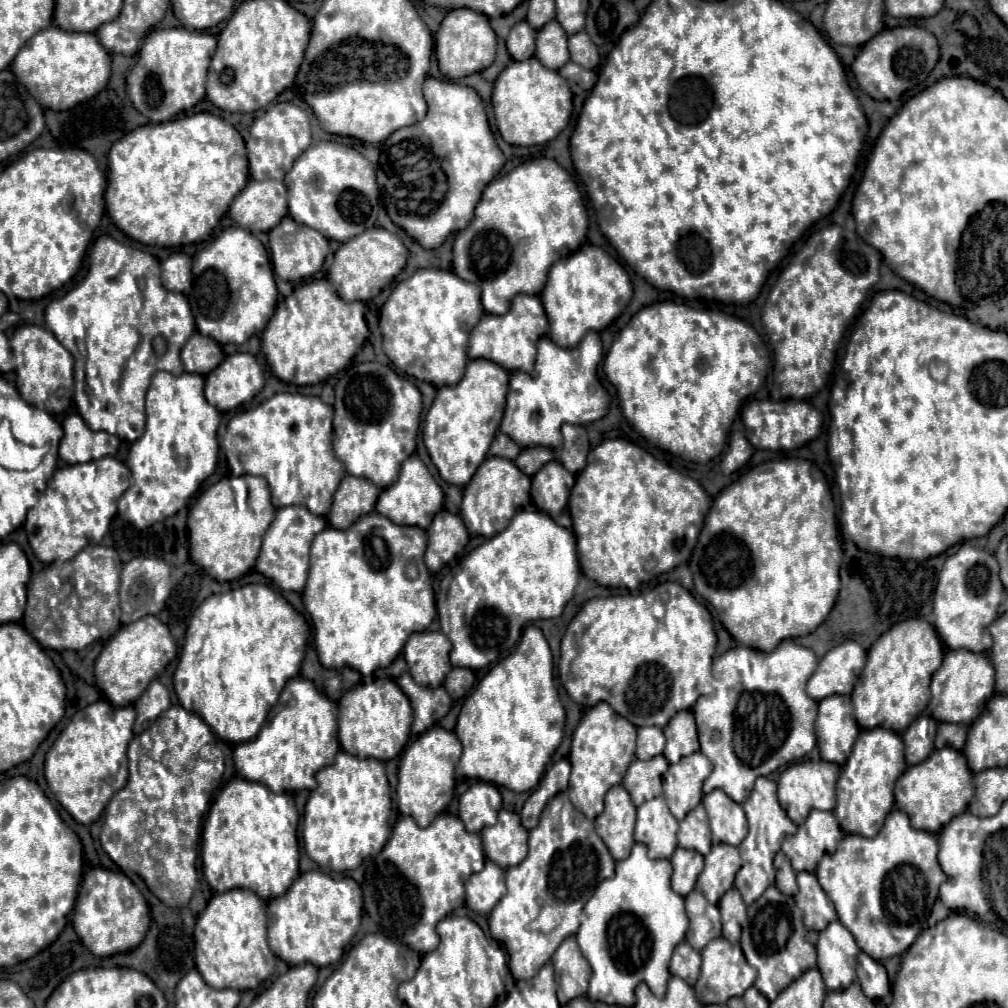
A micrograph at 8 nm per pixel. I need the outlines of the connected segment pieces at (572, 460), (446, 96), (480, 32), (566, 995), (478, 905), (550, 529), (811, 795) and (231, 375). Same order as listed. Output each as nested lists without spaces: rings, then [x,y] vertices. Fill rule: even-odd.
[[[565,424],[563,428],[563,450],[561,450],[561,464],[569,468],[569,472],[577,474],[585,466],[585,458],[589,452],[587,430],[583,426]]]
[[[429,76],[423,84],[423,96],[429,108],[425,120],[417,122],[415,126],[399,128],[379,144],[381,158],[377,166],[377,182],[389,218],[423,248],[437,248],[451,232],[463,230],[471,222],[481,192],[499,174],[501,166],[505,164],[505,156],[491,134],[483,100],[473,88]]]
[[[471,8],[451,10],[443,18],[443,22],[435,34],[435,56],[439,62],[439,70],[443,76],[447,76],[451,80],[465,78],[469,74],[481,72],[487,66],[491,66],[491,62],[495,58],[495,46],[497,46],[497,36],[493,32],[493,28],[489,26],[489,18],[485,14],[473,12]]]
[[[569,936],[561,942],[557,952],[551,956],[551,964],[556,973],[557,998],[561,1006],[577,996],[587,994],[591,968],[577,948],[575,936]]]
[[[485,860],[483,872],[473,874],[465,882],[465,892],[467,892],[467,908],[479,912],[479,914],[489,914],[497,900],[505,894],[505,872],[499,868],[495,862]]]
[[[519,510],[503,532],[460,558],[441,580],[436,606],[443,634],[453,642],[451,664],[479,670],[505,658],[513,652],[525,622],[561,616],[565,604],[573,598],[577,580],[579,562],[573,532],[557,526],[545,512]]]
[[[819,760],[819,762],[791,764],[787,770],[781,772],[779,782],[777,782],[779,802],[795,824],[803,824],[805,816],[809,816],[809,812],[813,808],[817,808],[817,810],[835,808],[835,780],[837,780],[837,772],[835,772],[835,764],[831,764],[831,762]]]
[[[235,352],[205,376],[205,398],[219,412],[225,412],[249,402],[263,384],[263,372],[255,356]]]

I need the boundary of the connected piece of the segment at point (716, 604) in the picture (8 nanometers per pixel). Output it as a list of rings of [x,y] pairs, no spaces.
[[[765,462],[757,464],[757,466],[749,468],[737,482],[727,486],[713,500],[713,506],[711,506],[711,510],[705,518],[703,530],[699,534],[699,542],[693,550],[693,558],[689,560],[689,570],[695,580],[695,590],[717,610],[719,620],[729,630],[729,634],[735,638],[735,642],[755,648],[755,650],[761,650],[761,652],[771,652],[785,638],[797,638],[797,636],[805,636],[805,634],[813,632],[831,612],[841,586],[839,569],[843,548],[838,539],[839,528],[837,526],[835,504],[833,504],[827,480],[825,480],[823,472],[813,462],[809,462],[809,464],[765,464]]]

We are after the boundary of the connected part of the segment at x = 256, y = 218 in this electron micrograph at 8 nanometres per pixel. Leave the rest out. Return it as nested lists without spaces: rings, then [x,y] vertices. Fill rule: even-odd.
[[[249,180],[235,196],[229,216],[243,228],[269,232],[287,216],[287,190],[281,180]]]

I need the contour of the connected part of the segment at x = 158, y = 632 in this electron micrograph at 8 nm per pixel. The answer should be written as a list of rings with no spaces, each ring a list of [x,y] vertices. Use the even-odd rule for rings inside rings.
[[[143,616],[141,620],[121,626],[121,630],[107,642],[95,660],[95,684],[113,706],[129,706],[141,696],[153,678],[175,658],[177,644],[169,628],[157,616]]]

